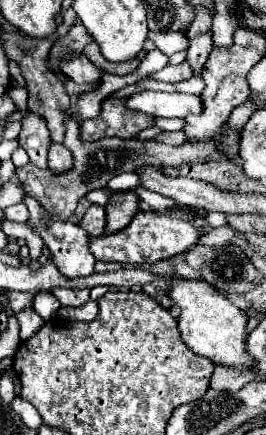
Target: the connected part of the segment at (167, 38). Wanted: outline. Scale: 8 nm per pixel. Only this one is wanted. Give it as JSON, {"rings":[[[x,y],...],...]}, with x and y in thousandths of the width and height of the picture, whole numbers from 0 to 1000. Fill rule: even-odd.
{"rings":[[[643,71],[643,76],[560,76],[560,90],[575,90],[590,113],[613,117],[628,131],[643,131],[665,117],[703,117],[703,108],[711,108],[703,85],[688,76],[658,76],[658,71]]]}

